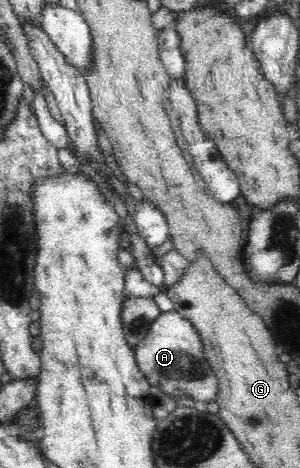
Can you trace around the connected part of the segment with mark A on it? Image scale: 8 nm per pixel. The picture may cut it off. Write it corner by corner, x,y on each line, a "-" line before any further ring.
172,310
160,313
144,339
133,350
140,372
148,379
150,386
157,386
163,394
177,398
191,396
197,407
217,400
218,379
208,360
204,359
204,346
199,331
179,312

